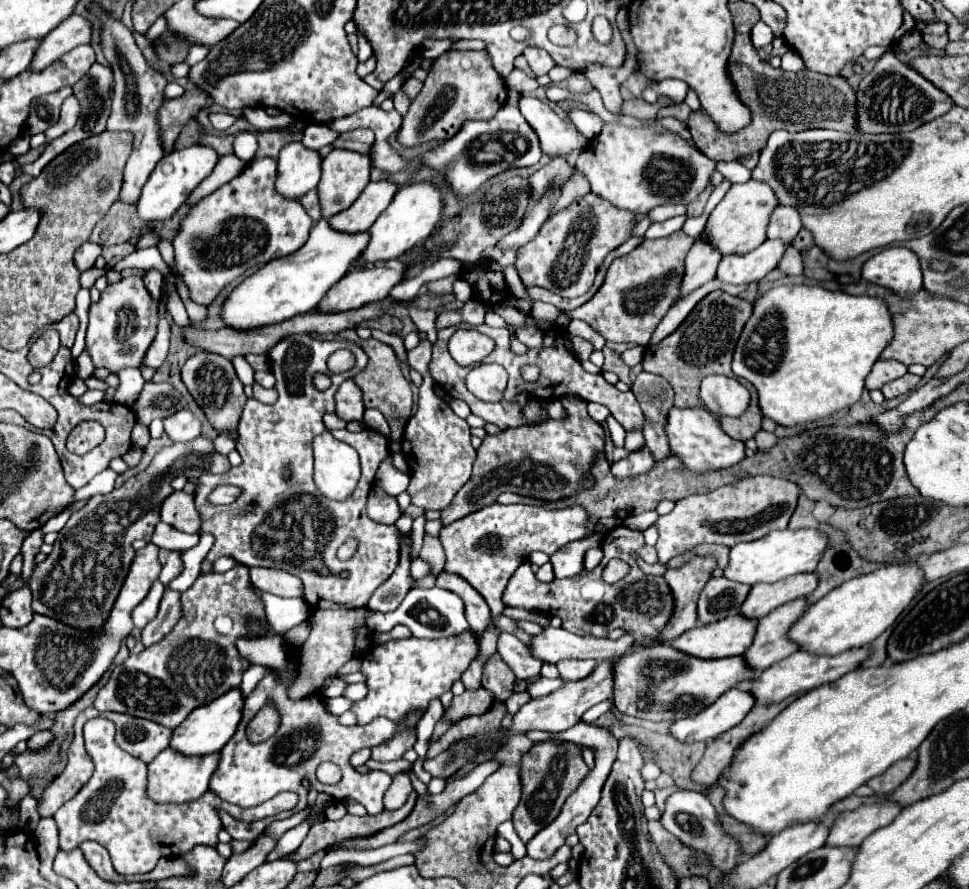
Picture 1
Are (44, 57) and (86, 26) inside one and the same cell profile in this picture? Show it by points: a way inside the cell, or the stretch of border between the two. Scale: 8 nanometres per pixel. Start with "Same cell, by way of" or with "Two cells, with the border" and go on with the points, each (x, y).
Same cell, by way of (76, 41)

